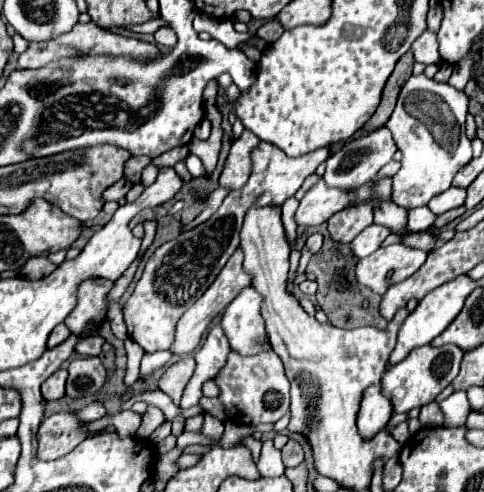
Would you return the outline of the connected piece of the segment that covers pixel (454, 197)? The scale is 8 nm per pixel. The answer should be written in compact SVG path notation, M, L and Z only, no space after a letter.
M451 186L443 194L433 197L427 206L431 208L433 214L443 214L455 206L463 206L463 202L465 202L465 188Z

